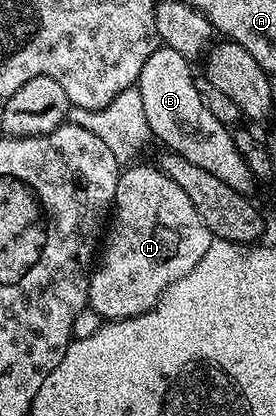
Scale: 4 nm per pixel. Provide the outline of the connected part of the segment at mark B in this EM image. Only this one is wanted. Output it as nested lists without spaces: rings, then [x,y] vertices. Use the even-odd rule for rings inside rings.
[[[167,46],[158,47],[145,61],[136,87],[141,92],[151,135],[166,145],[163,147],[171,153],[199,165],[241,194],[249,195],[253,186],[256,186],[254,174],[236,149],[233,133],[205,108],[202,97],[196,90],[195,75],[190,66],[189,59]]]

